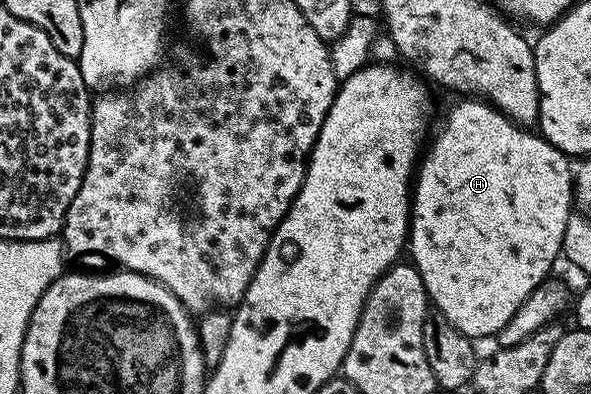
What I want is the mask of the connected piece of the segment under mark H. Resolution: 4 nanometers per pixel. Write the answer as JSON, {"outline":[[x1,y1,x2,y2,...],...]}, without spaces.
{"outline":[[460,100,460,103,445,116,444,123,441,124,436,139,434,138,435,134,419,159,418,169,414,174,414,189,410,194,410,254,412,250,413,258,411,261,422,276,431,305,435,309,443,312,443,315,468,338,473,340,486,336,490,338,513,318,514,312,518,312,518,308,528,299,530,292,534,292,534,288,538,288,541,282,551,275,548,273,551,272,552,265,555,264,556,258,558,262,561,257,562,232,566,232,566,224,574,210,574,166,573,163,568,163,571,162,569,155,551,146,539,133,516,125,503,112,483,100]]}

